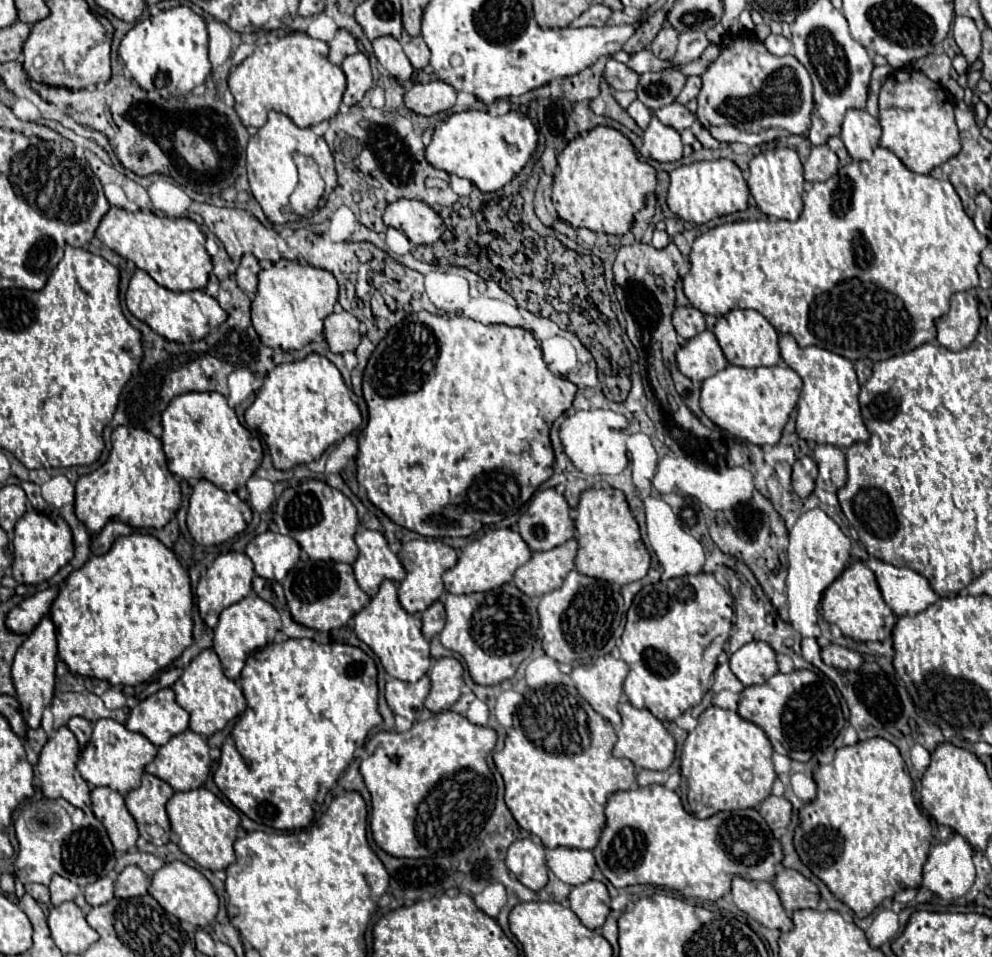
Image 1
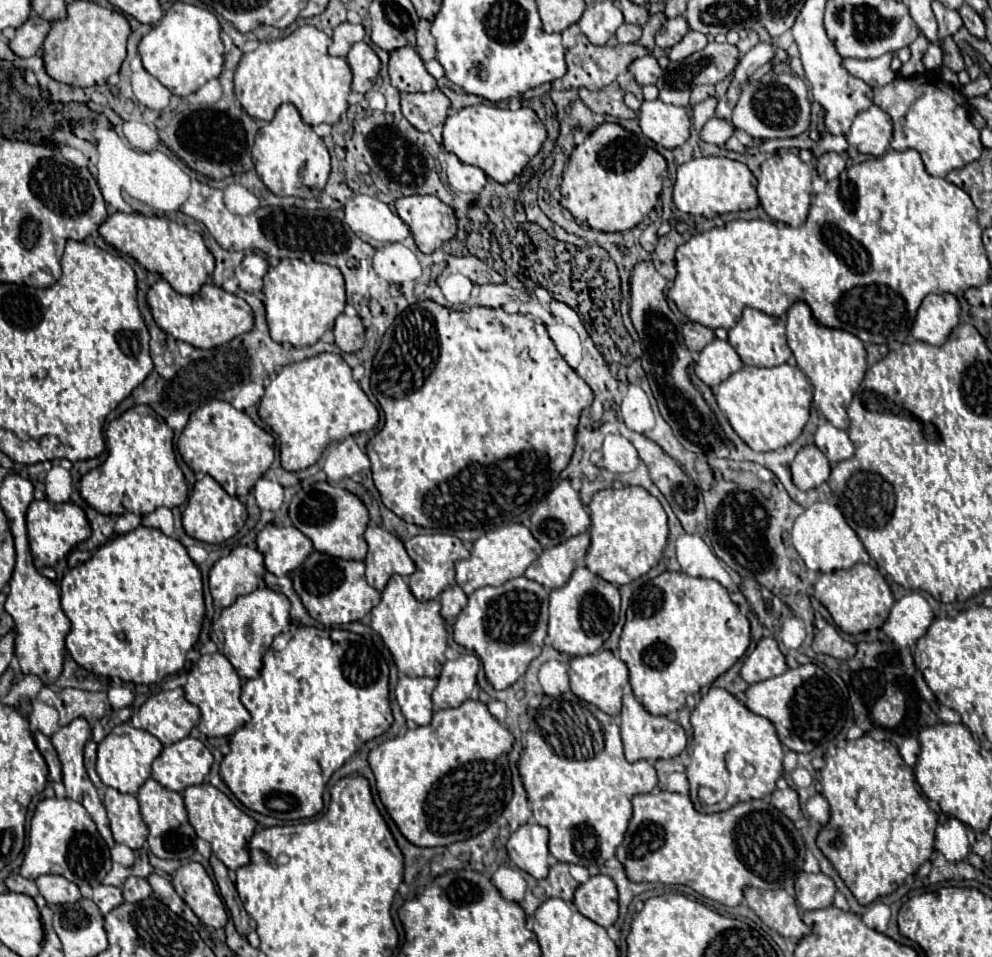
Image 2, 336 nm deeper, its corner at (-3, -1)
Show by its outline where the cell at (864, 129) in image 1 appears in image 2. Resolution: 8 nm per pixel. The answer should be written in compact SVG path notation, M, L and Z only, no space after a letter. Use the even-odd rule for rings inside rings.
M872 105L868 111L856 115L846 141L860 153L880 157L886 153L892 137L892 119L880 107Z

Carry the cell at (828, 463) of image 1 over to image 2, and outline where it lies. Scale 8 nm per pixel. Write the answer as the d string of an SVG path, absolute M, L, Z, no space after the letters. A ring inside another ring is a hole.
M820 419L818 429L814 433L814 443L830 459L832 465L842 459L850 459L854 455L854 445L848 437L848 431L834 427L826 419Z

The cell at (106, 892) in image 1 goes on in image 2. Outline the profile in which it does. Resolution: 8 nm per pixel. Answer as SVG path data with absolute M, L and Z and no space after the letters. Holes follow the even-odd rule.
M96 885L94 893L92 893L92 901L98 905L98 909L106 915L110 913L114 907L118 907L124 899L122 899L122 891L118 887L110 887L110 885Z

